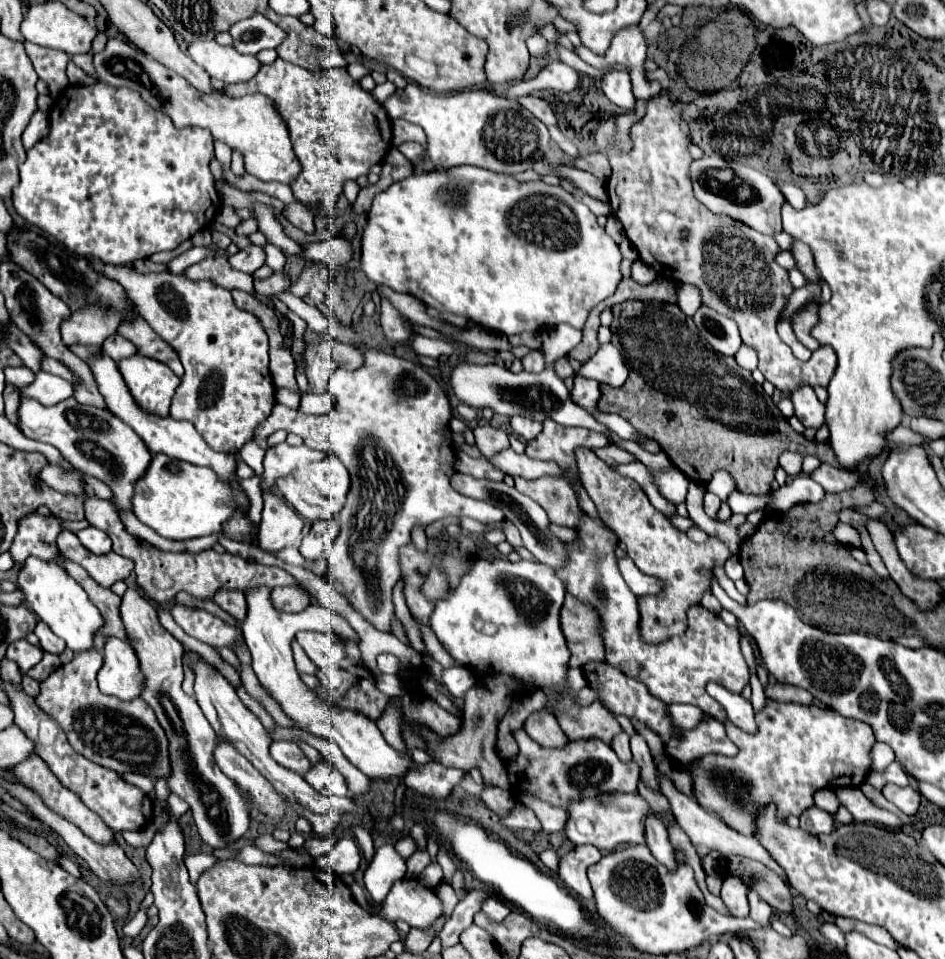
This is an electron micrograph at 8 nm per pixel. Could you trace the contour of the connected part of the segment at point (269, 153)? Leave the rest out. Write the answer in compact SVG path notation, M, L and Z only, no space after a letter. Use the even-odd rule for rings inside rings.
M119 38L109 40L105 50L93 56L93 64L99 78L105 84L123 86L123 88L131 88L139 92L139 96L149 106L169 114L175 126L205 128L213 134L215 140L225 142L233 152L241 152L245 170L251 176L263 182L275 180L275 182L285 182L285 184L297 178L301 168L291 148L287 122L271 98L265 98L263 94L249 94L249 96L233 98L233 96L227 96L225 90L201 92L179 74L173 74L173 70L149 58L131 42L119 40Z

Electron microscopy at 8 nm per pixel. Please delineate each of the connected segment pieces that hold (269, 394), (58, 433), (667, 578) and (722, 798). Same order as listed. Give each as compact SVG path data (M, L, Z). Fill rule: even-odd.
M87 258L87 260L93 262L93 266L97 266L97 272L107 274L107 278L113 278L115 282L125 286L125 294L129 294L129 298L137 304L137 314L169 346L177 350L181 364L185 368L185 374L173 396L171 416L175 420L191 422L213 450L237 454L245 442L253 440L255 428L267 420L275 404L275 394L273 394L275 386L269 374L269 354L267 354L269 340L267 340L267 334L261 330L259 320L253 314L239 310L233 304L231 292L221 286L215 286L211 280L193 282L185 276L175 276L171 272L137 274L133 268L127 268L127 266L97 262L97 258Z
M21 396L19 408L19 430L37 442L53 444L65 460L69 460L75 468L83 470L89 476L99 478L105 482L113 494L115 494L115 508L127 508L131 510L131 496L133 496L133 482L141 478L149 466L151 454L147 446L141 442L141 438L123 424L115 414L107 410L99 410L93 406L83 406L75 398L67 398L55 406L43 406L33 398ZM93 448L101 448L111 456L111 466L105 464L105 460L99 460L93 454Z
M586 448L575 450L577 472L583 488L589 498L595 502L595 508L605 526L609 526L619 540L627 546L627 556L635 562L635 566L649 574L657 576L665 582L665 590L659 596L643 596L639 598L641 606L641 638L649 644L661 644L667 638L681 636L687 630L687 608L691 604L701 602L705 590L709 590L709 578L699 574L701 568L713 570L717 564L725 564L731 556L731 550L715 536L709 536L707 542L695 544L683 532L673 530L665 514L655 510L641 490L641 486L617 474L610 466L599 459L596 454Z
M767 700L763 710L755 714L755 720L757 720L757 734L747 734L737 726L733 726L729 720L723 722L727 736L739 748L735 756L705 754L687 768L693 780L693 796L699 802L699 806L719 816L721 822L725 822L729 828L745 836L757 834L757 822L755 822L757 810L745 810L745 794L759 800L761 804L775 804L777 820L785 822L789 816L801 816L803 810L813 806L815 804L813 794L817 790L823 788L835 790L845 786L859 788L865 782L871 766L869 750L873 748L873 742L877 742L869 724L835 714L833 708L817 702L805 706L805 704L783 704L777 700Z

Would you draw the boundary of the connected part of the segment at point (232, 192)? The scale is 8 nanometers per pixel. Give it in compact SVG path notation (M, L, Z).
M226 180L215 182L218 194L223 200L225 206L233 206L233 208L248 208L253 202L271 202L275 208L279 208L279 212L283 212L283 204L279 204L277 198L271 198L267 194L261 194L259 191L244 192L231 186Z

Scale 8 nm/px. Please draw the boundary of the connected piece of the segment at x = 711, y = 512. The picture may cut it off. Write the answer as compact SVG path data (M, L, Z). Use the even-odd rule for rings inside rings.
M711 492L705 493L704 499L703 499L704 511L709 517L713 519L716 519L717 517L717 512L720 507L719 501L721 501L721 499L715 494Z

